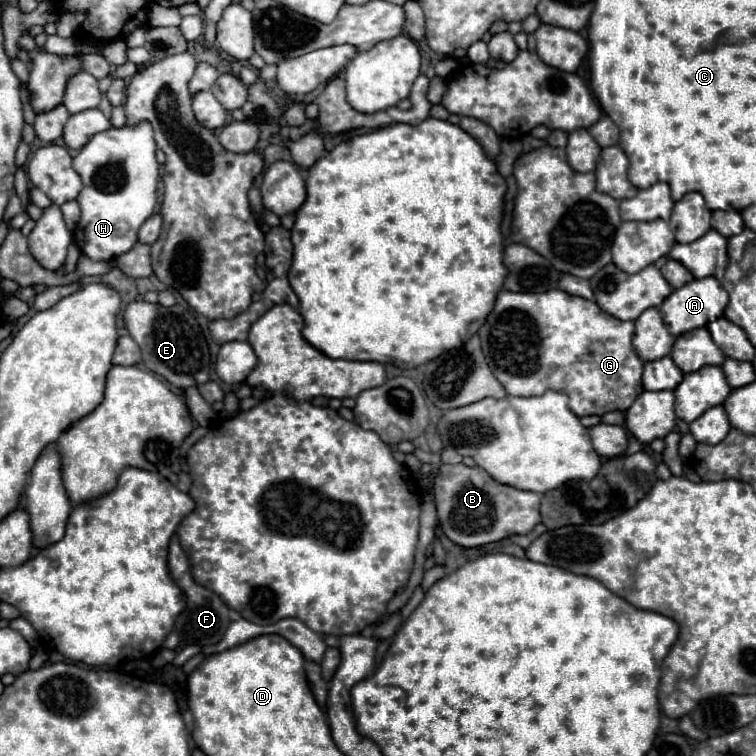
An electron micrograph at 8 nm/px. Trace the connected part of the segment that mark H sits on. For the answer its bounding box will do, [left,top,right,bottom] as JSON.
[73,121,159,261]

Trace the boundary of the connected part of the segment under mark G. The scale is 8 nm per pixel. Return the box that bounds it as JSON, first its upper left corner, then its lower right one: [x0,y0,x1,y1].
[479,289,643,417]

